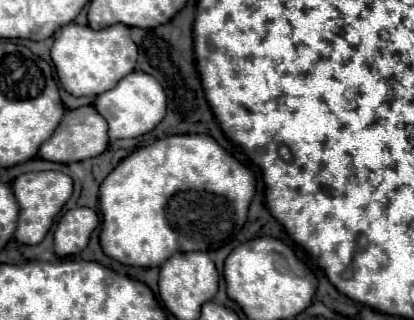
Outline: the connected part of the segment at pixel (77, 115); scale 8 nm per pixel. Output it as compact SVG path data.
M83 106L77 110L67 110L65 116L61 118L55 134L43 144L43 154L39 148L39 156L49 162L61 162L61 164L71 164L71 162L81 162L87 158L95 158L105 152L109 144L107 138L107 122L99 118L99 112L93 106Z

